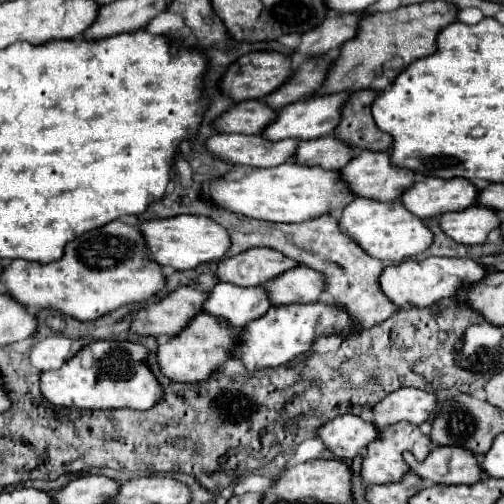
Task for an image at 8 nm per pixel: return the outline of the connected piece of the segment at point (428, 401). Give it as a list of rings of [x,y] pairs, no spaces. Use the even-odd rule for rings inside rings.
[[[402,387],[372,407],[374,411],[372,423],[378,429],[398,421],[420,425],[430,419],[434,407],[436,407],[436,397],[432,393],[414,387]]]

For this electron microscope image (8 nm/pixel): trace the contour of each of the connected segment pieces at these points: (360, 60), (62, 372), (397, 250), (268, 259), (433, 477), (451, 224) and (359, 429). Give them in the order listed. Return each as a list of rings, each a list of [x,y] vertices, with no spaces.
[[[426,1],[418,5],[398,7],[394,13],[366,15],[358,27],[354,39],[346,41],[340,49],[340,57],[332,63],[328,77],[318,93],[340,93],[378,89],[384,91],[394,79],[416,59],[436,53],[438,33],[458,21],[458,7],[446,1]]]
[[[94,341],[82,347],[60,369],[40,377],[42,395],[62,407],[80,409],[140,409],[146,411],[164,399],[164,387],[146,365],[148,349],[130,341]]]
[[[356,197],[340,217],[340,227],[346,235],[350,235],[368,255],[382,259],[382,261],[404,261],[426,251],[432,241],[434,233],[426,225],[424,219],[412,215],[400,201],[382,203],[366,197]]]
[[[254,247],[236,257],[222,259],[218,263],[216,273],[220,281],[252,287],[252,285],[264,285],[276,279],[276,275],[282,275],[284,271],[294,267],[298,267],[298,263],[294,259],[288,259],[276,249]]]
[[[434,447],[424,461],[416,461],[414,455],[406,451],[404,461],[408,463],[410,471],[430,483],[470,485],[482,477],[476,455],[470,455],[462,447]]]
[[[474,205],[464,211],[452,211],[440,217],[442,231],[458,243],[482,245],[490,231],[500,227],[498,211]]]
[[[350,413],[334,417],[316,431],[324,447],[338,459],[354,459],[358,451],[364,449],[370,439],[374,439],[374,433],[378,433],[378,429],[370,421],[362,421]]]

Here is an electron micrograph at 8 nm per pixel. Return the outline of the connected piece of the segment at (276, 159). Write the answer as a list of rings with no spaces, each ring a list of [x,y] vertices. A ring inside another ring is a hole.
[[[218,133],[208,139],[206,147],[234,165],[250,167],[274,167],[290,161],[298,149],[300,139],[270,141],[260,135],[234,135]]]

